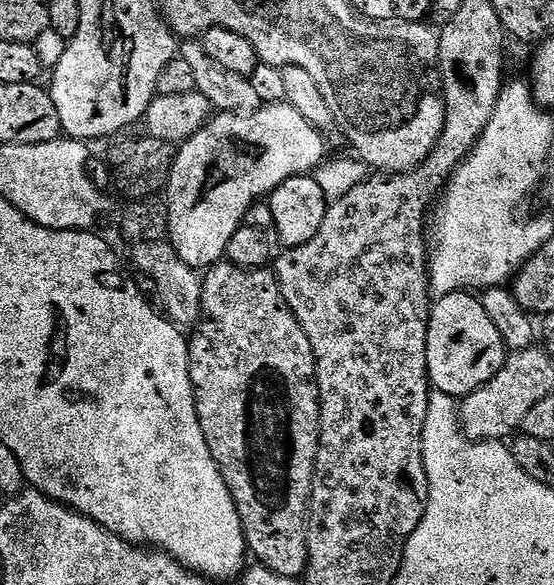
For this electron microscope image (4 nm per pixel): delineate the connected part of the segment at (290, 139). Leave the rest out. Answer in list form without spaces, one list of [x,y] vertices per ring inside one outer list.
[[[289,103],[261,105],[250,113],[215,113],[202,130],[177,147],[174,167],[164,189],[170,217],[168,241],[192,269],[202,272],[227,257],[229,241],[243,227],[245,213],[254,202],[271,195],[286,180],[309,175],[327,161],[327,139]]]

